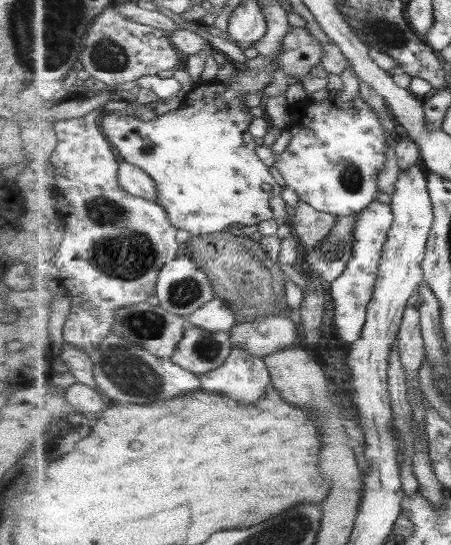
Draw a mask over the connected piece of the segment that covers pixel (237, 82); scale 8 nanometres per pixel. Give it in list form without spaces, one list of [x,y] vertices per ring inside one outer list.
[[[290,26],[286,37],[282,40],[281,48],[277,53],[277,60],[274,61],[270,59],[271,66],[269,68],[255,72],[245,66],[239,66],[235,72],[235,76],[229,82],[223,80],[220,82],[220,80],[215,80],[213,82],[205,82],[195,85],[184,97],[184,102],[180,105],[180,107],[176,110],[166,112],[152,121],[138,119],[135,115],[126,111],[123,107],[114,107],[114,113],[104,113],[102,115],[101,129],[105,133],[105,136],[109,138],[109,142],[113,145],[113,149],[120,157],[120,160],[143,169],[156,182],[156,189],[158,189],[158,200],[156,200],[156,202],[158,202],[158,205],[162,205],[162,207],[166,209],[166,213],[168,213],[168,217],[170,217],[170,221],[172,221],[172,225],[174,225],[176,229],[190,231],[190,233],[194,233],[194,235],[206,235],[206,233],[222,233],[226,227],[239,227],[239,225],[240,227],[259,226],[263,222],[274,219],[274,211],[272,211],[272,207],[270,207],[270,201],[272,201],[274,197],[281,197],[282,189],[284,189],[284,187],[282,187],[283,182],[276,175],[275,171],[265,161],[262,161],[262,158],[258,155],[258,143],[256,143],[254,135],[250,133],[250,125],[252,125],[252,121],[254,121],[254,115],[250,113],[250,107],[244,103],[244,93],[264,91],[267,85],[269,86],[273,83],[274,74],[277,69],[285,71],[286,75],[289,75],[289,77],[295,77],[297,81],[304,81],[304,77],[306,77],[308,73],[310,74],[315,67],[320,66],[323,59],[325,59],[325,47],[322,45],[322,42],[317,37],[314,37],[314,34],[307,27],[296,28]]]

